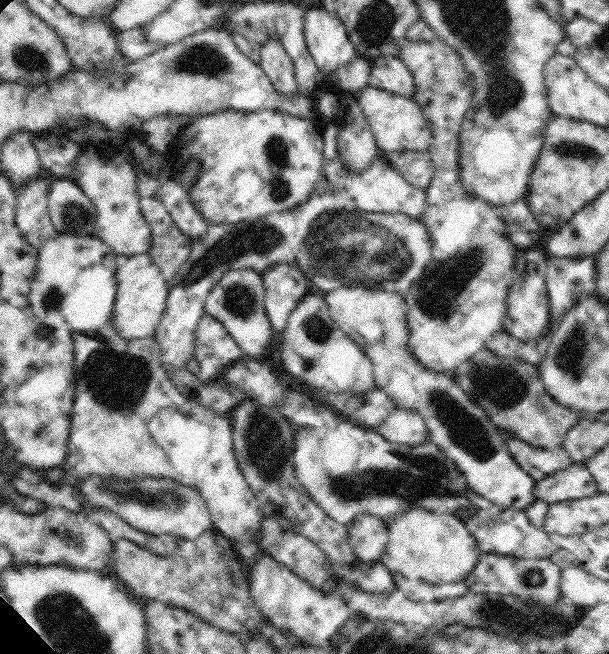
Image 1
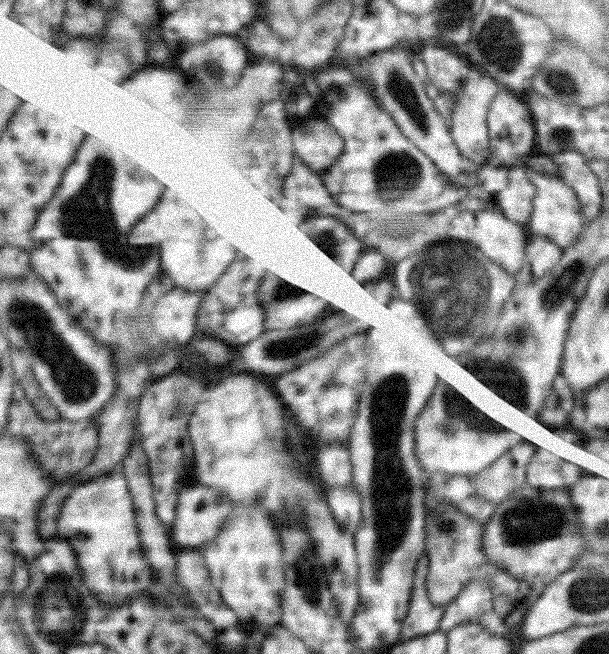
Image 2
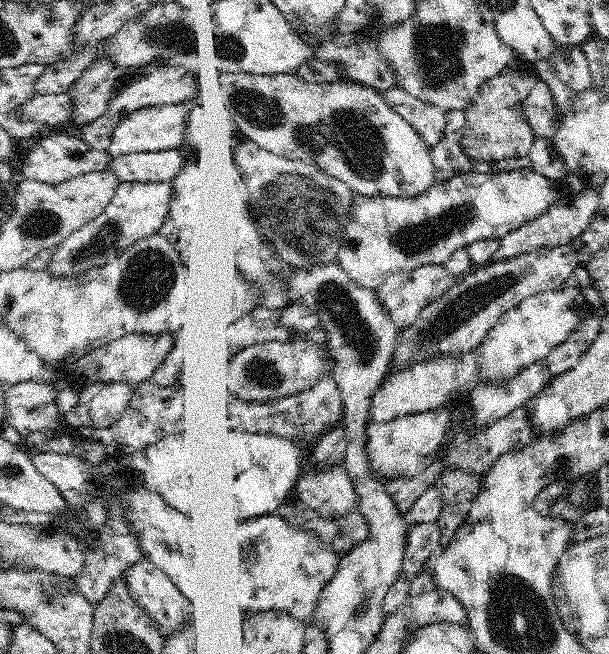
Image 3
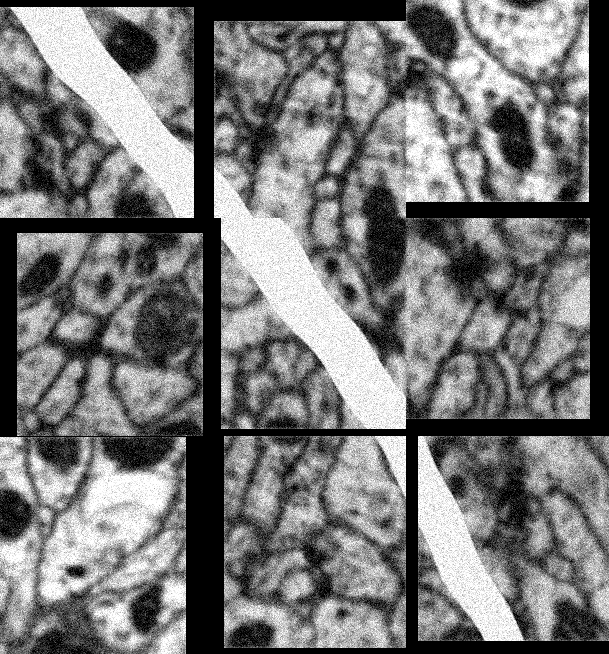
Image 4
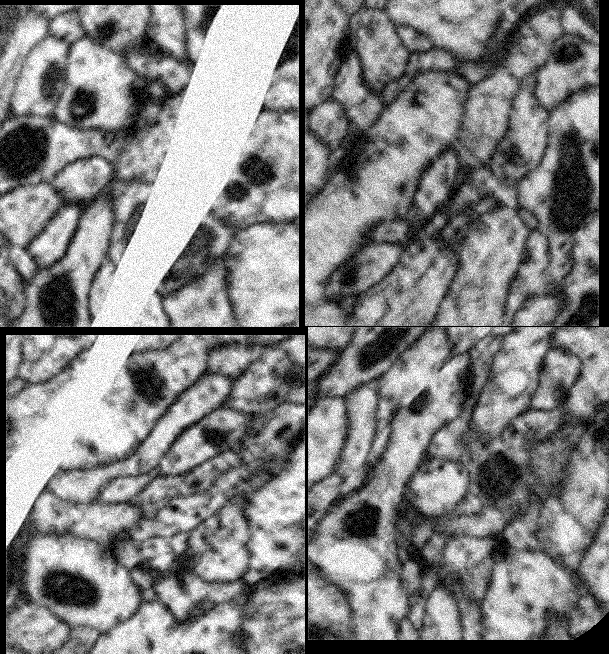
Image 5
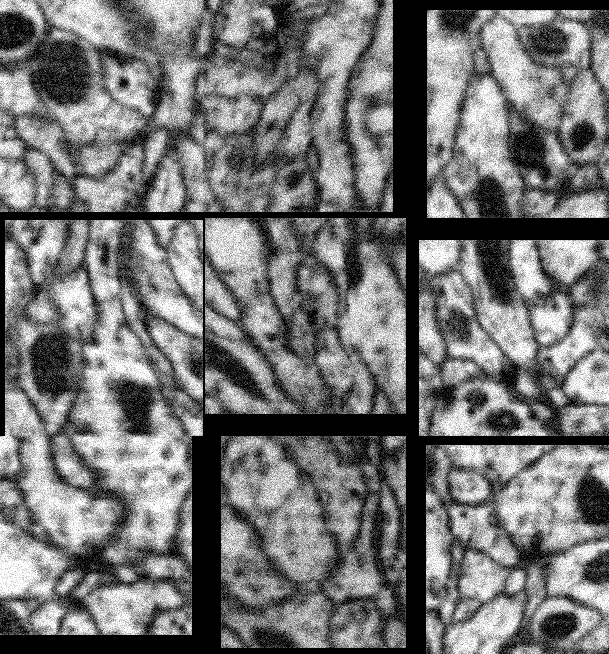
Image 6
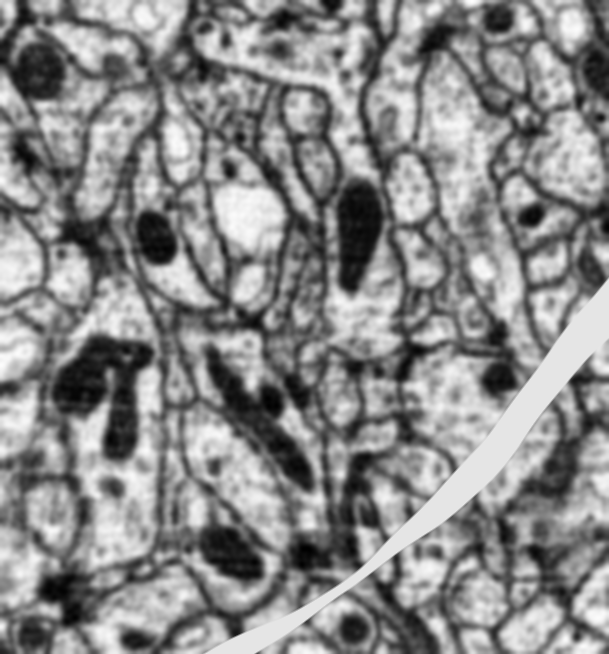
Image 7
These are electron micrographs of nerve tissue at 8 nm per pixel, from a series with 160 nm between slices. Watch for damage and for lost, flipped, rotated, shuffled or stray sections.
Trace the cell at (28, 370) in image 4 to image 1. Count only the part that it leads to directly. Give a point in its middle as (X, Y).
(397, 122)

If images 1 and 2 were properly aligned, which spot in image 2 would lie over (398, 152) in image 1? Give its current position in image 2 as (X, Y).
(539, 240)

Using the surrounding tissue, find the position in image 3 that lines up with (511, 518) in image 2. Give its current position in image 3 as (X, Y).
(449, 96)

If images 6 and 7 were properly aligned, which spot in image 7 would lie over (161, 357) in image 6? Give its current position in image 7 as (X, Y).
(154, 323)

